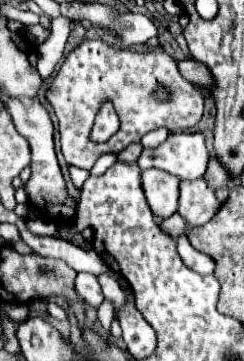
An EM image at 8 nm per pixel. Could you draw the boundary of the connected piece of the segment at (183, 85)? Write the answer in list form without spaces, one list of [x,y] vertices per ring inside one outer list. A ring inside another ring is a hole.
[[[85,41],[67,55],[47,91],[47,99],[55,107],[55,115],[61,123],[61,151],[65,161],[87,171],[103,153],[121,153],[127,145],[137,143],[153,129],[165,127],[167,131],[183,131],[193,127],[199,123],[205,107],[199,87],[181,77],[181,73],[173,67],[173,59],[167,51],[115,51],[103,41]],[[155,87],[169,89],[171,99],[165,103],[155,101]],[[103,101],[113,103],[120,119],[120,128],[107,142],[93,143],[89,133],[95,113]]]

